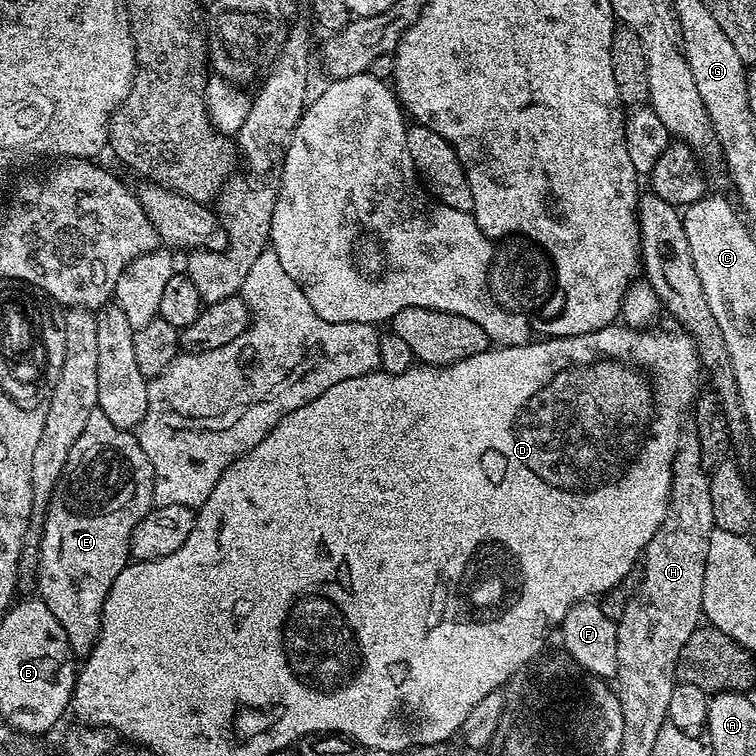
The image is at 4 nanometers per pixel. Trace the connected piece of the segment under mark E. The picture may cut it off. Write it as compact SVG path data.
M99 411L90 414L90 418L86 421L86 427L82 429L82 434L78 434L78 442L74 442L74 446L66 458L64 473L56 483L56 493L52 496L51 503L48 504L48 511L44 513L44 533L40 536L40 570L38 573L39 599L44 600L50 614L54 614L54 618L58 618L58 626L62 626L62 630L66 630L68 645L72 648L72 655L77 658L86 658L96 644L100 633L100 619L102 618L102 606L106 602L106 594L110 594L110 586L114 586L114 578L118 578L118 574L122 574L124 567L130 563L130 538L134 534L134 526L138 526L138 522L142 522L142 518L146 518L146 514L154 507L155 481L156 475L150 466L150 458L146 458L146 450L142 450L139 439L129 429L114 426L114 422L110 422L110 418L106 418L106 414Z

